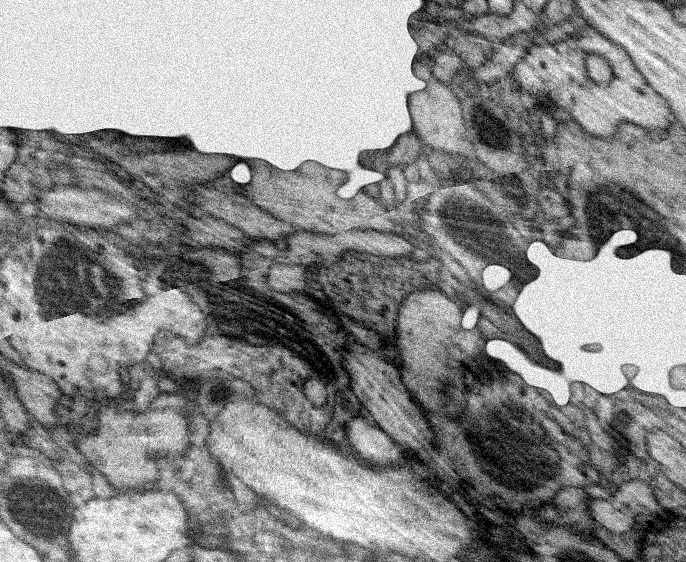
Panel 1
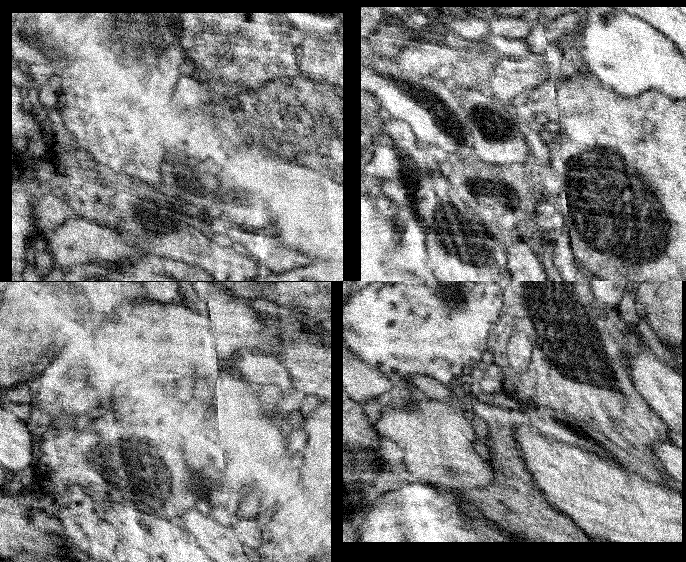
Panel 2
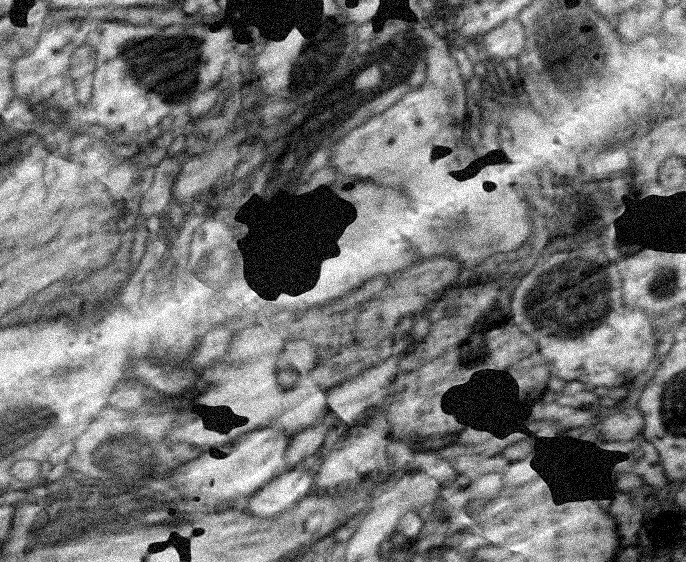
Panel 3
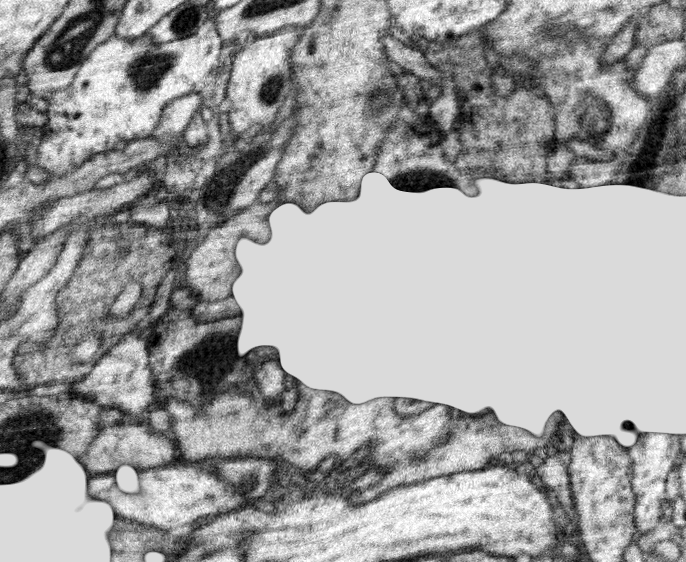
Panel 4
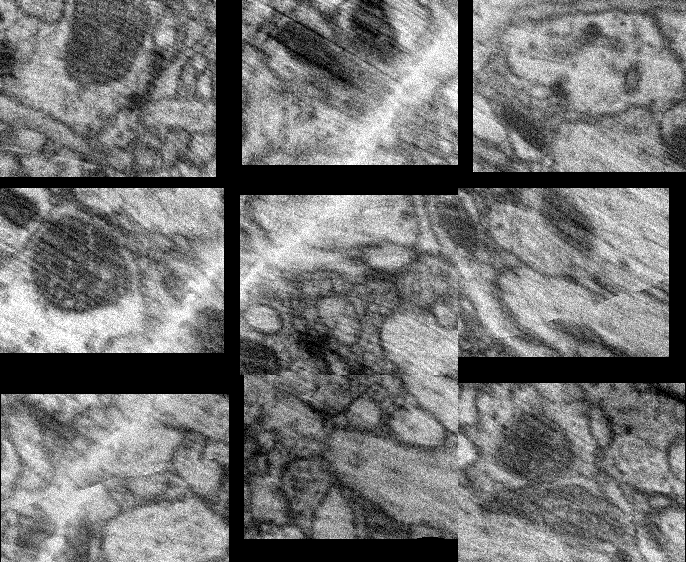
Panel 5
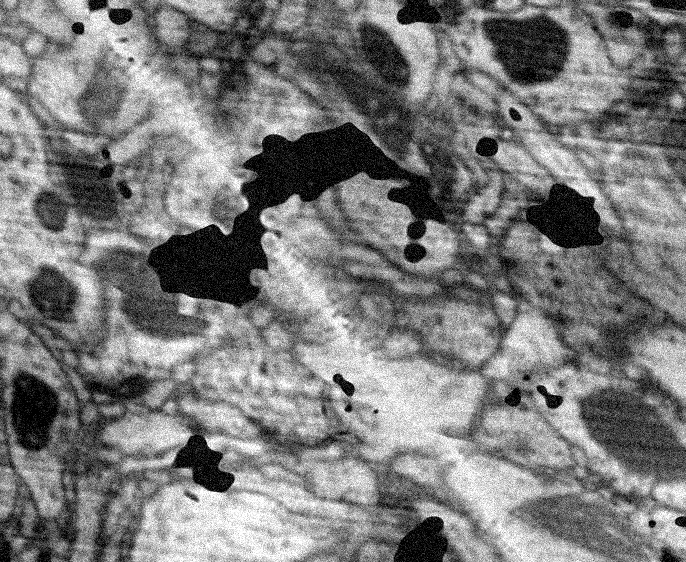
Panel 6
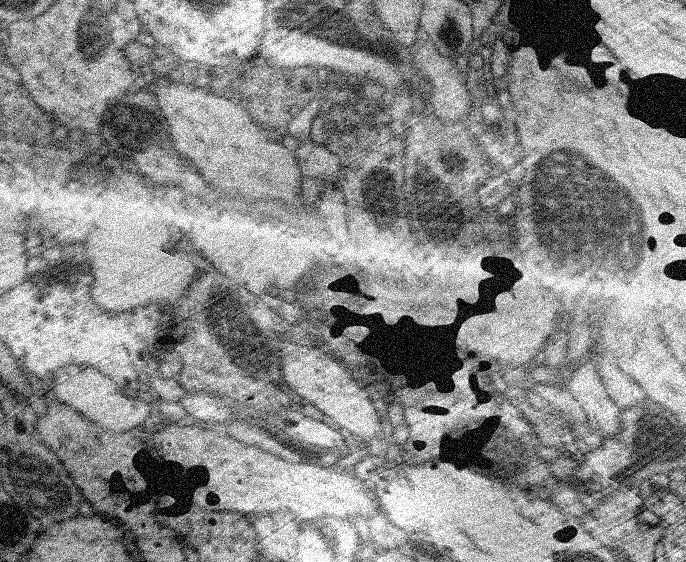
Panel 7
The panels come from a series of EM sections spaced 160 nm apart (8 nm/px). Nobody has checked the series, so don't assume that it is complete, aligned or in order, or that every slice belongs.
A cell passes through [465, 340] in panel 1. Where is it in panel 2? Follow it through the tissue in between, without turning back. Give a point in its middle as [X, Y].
[62, 384]

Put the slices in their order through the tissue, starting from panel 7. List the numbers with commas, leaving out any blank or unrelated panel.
7, 2, 1, 5, 3, 6, 4

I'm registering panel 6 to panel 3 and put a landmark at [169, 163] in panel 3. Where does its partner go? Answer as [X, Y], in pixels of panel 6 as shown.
[525, 141]

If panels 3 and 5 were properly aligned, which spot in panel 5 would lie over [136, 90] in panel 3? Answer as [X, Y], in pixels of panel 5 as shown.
[582, 75]

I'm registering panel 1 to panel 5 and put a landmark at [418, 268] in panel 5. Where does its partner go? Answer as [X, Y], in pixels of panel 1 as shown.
[437, 271]

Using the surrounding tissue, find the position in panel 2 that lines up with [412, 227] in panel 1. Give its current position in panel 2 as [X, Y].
[417, 249]

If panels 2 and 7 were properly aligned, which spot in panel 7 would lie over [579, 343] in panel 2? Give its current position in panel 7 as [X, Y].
[264, 361]

